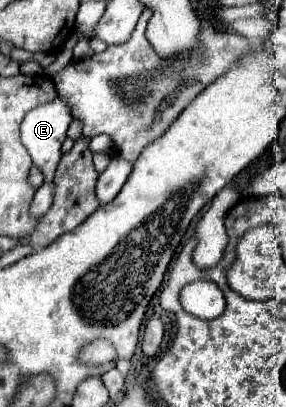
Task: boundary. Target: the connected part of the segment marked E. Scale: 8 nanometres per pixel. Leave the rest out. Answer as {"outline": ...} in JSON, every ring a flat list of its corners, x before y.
{"outline":[[54,98,52,102,46,102,34,110,30,110,24,120,22,120,22,126,20,126,20,136,22,136,22,144,26,146,28,154,32,156,32,162,34,166,40,168,40,172,44,174,44,180,46,182,52,182,54,180,54,172,56,172,56,166,60,162,60,156,62,156,62,142,66,140,66,130,72,122,72,114,70,114,70,108,66,106,66,102,62,102,62,98]]}

